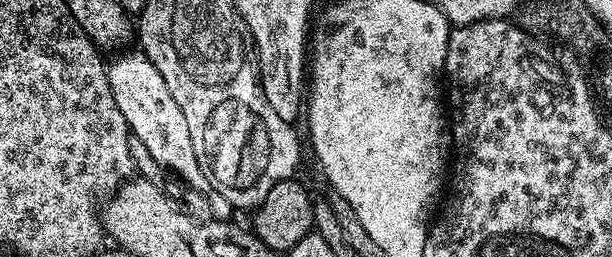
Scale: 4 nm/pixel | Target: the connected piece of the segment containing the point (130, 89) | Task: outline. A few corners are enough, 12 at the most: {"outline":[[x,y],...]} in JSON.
{"outline":[[142,51],[107,65],[117,111],[216,221],[233,206],[201,171],[185,111]]}

